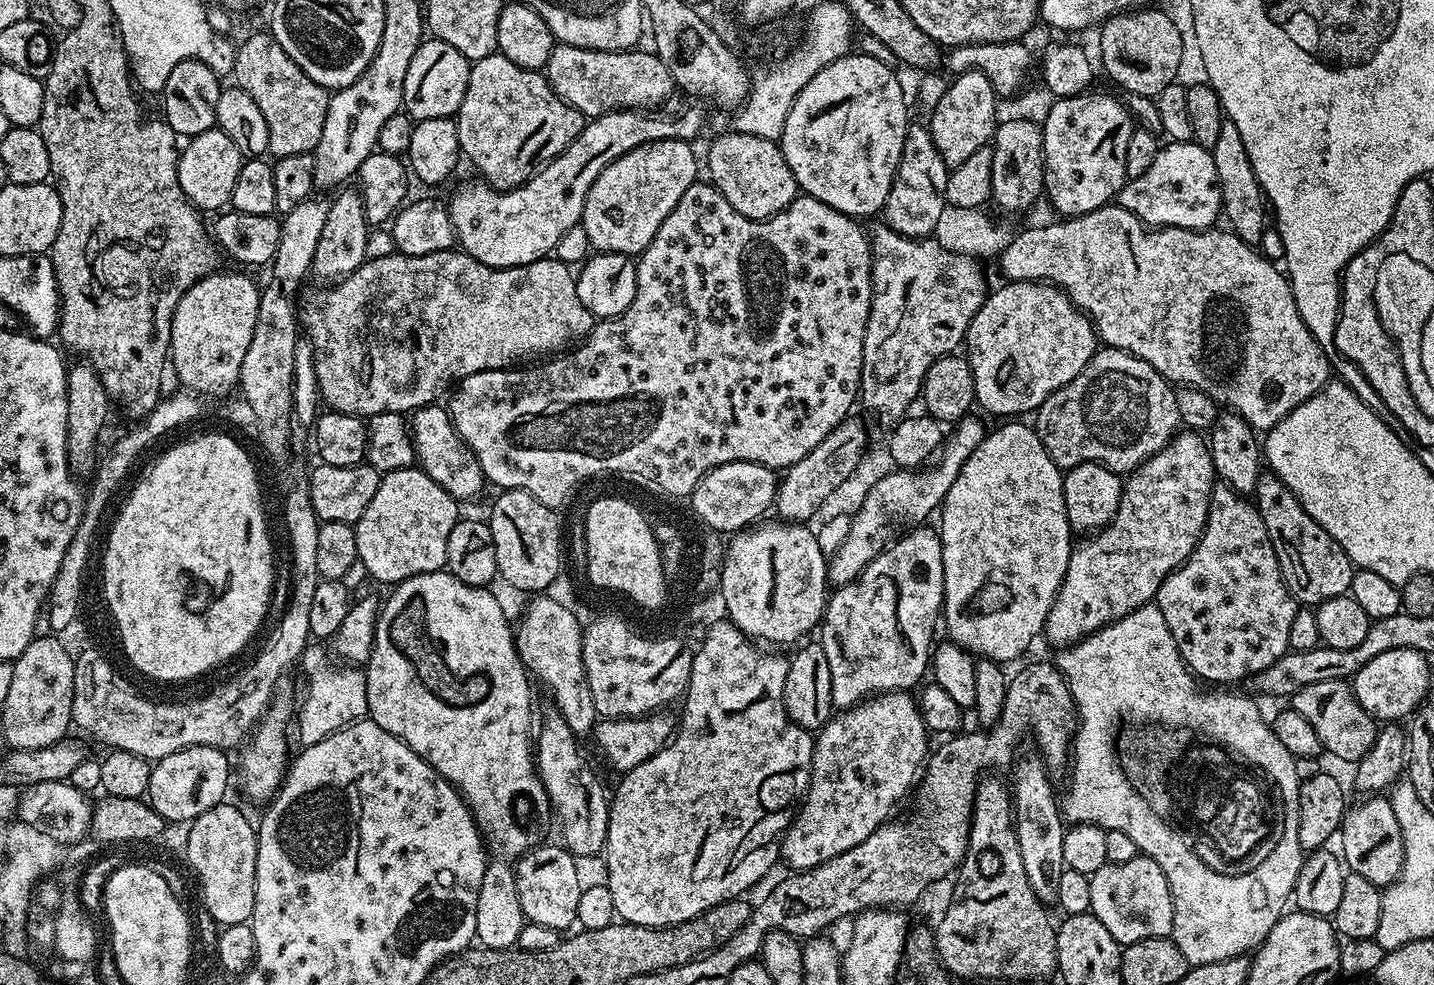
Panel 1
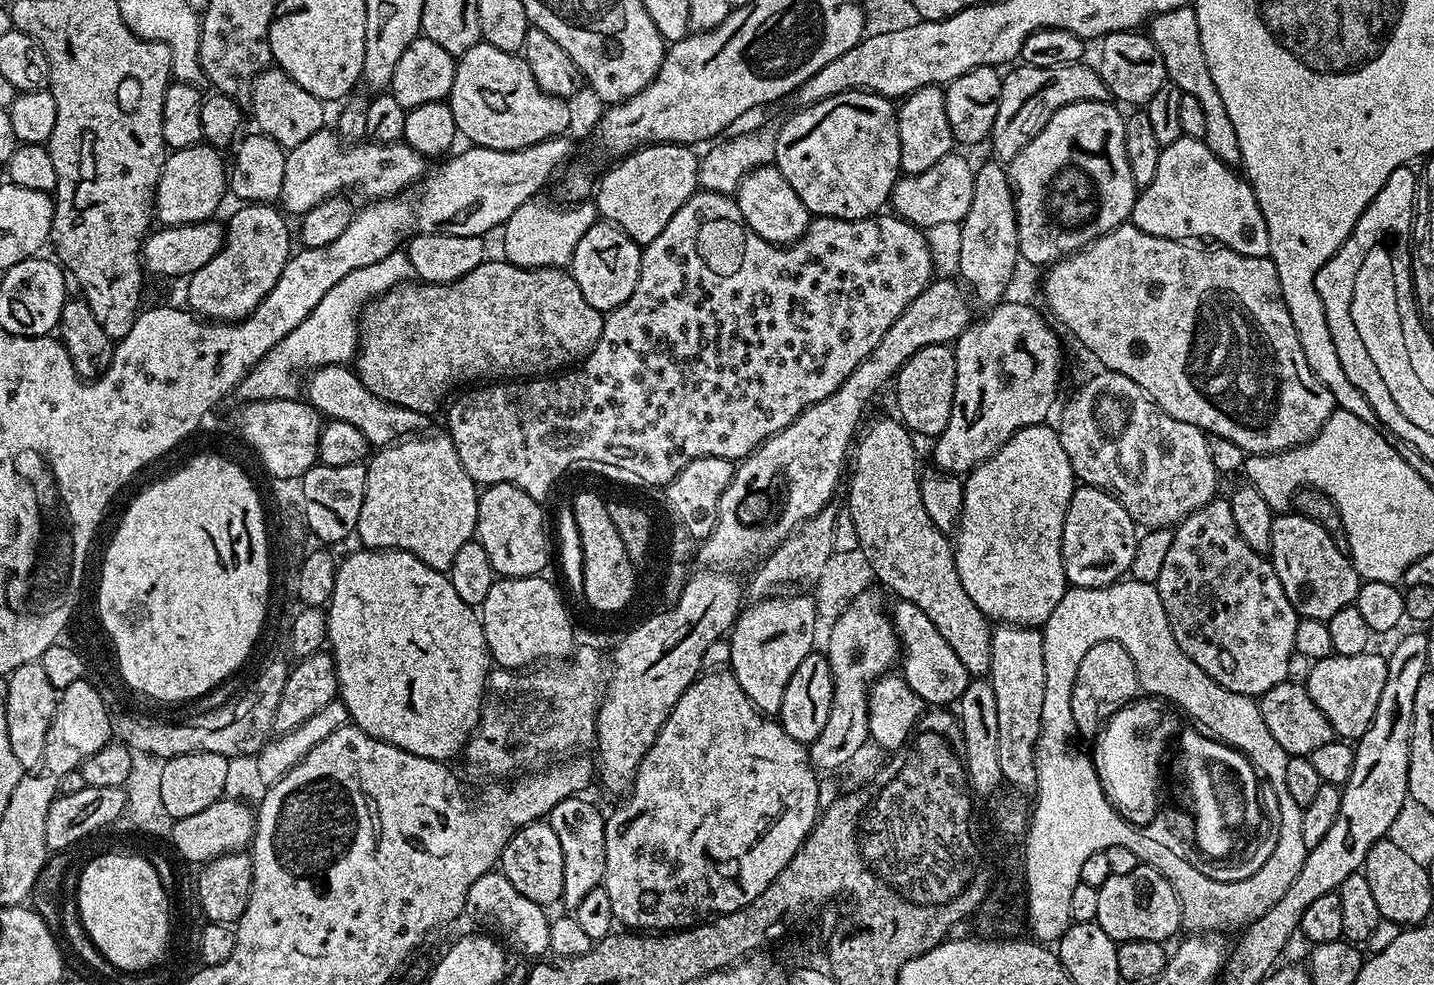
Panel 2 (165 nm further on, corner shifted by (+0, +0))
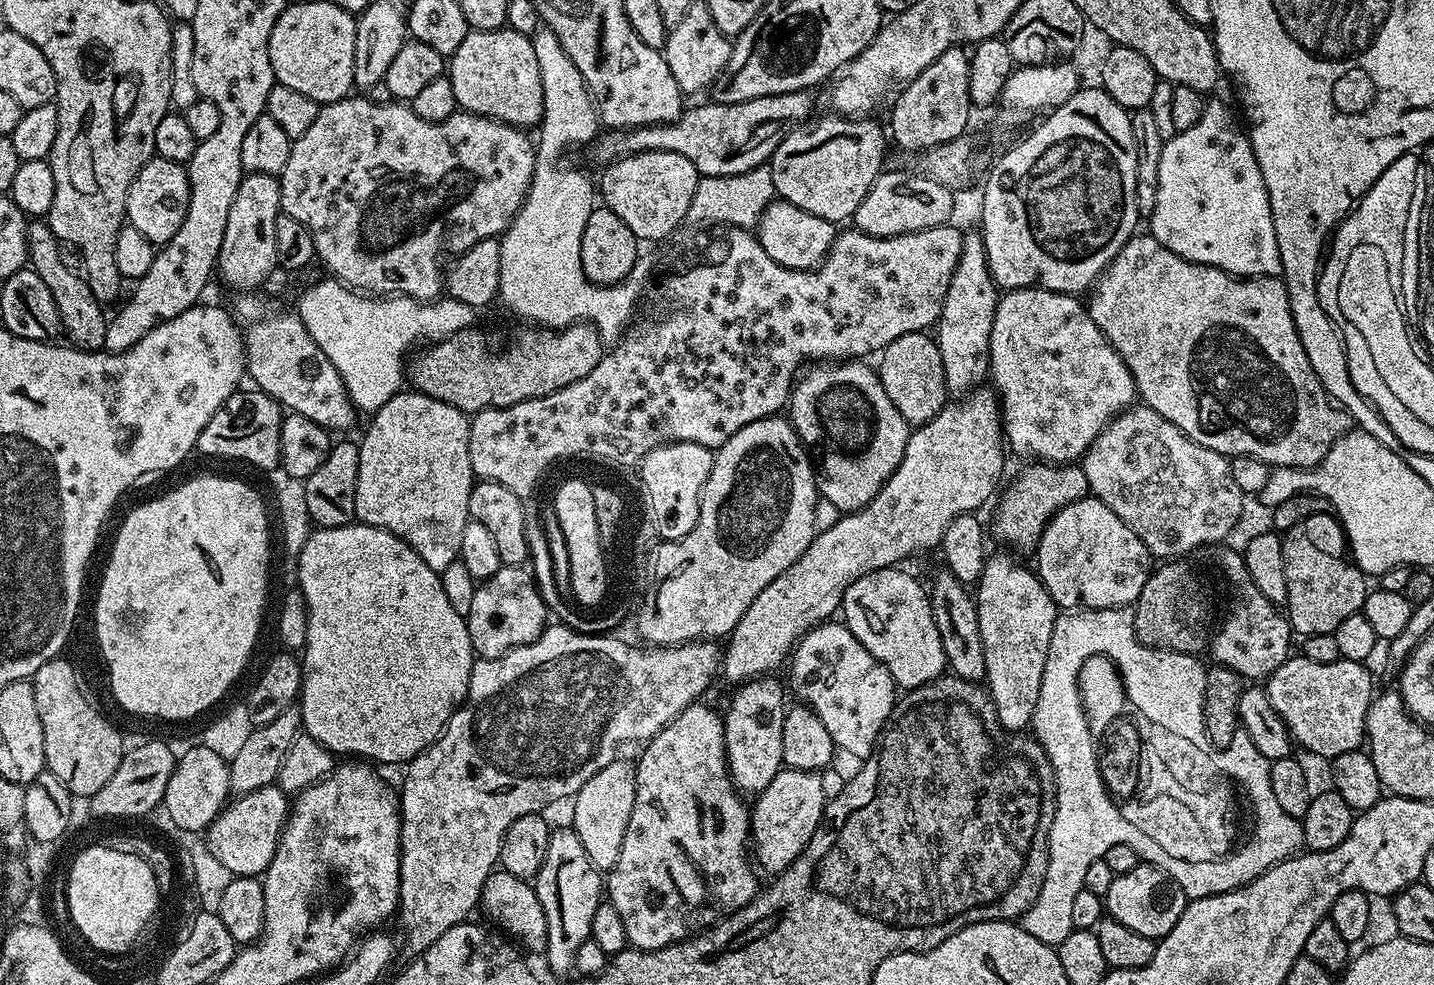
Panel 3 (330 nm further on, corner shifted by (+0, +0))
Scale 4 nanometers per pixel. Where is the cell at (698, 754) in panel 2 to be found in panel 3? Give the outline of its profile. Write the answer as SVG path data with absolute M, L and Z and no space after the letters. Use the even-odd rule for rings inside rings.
M704 702L691 704L643 748L640 760L635 761L634 814L630 814L630 826L626 826L621 854L607 873L606 896L614 910L622 914L629 945L658 950L697 935L727 913L750 903L758 885L750 863L750 808L740 801L741 793L728 775L721 713L707 708Z

